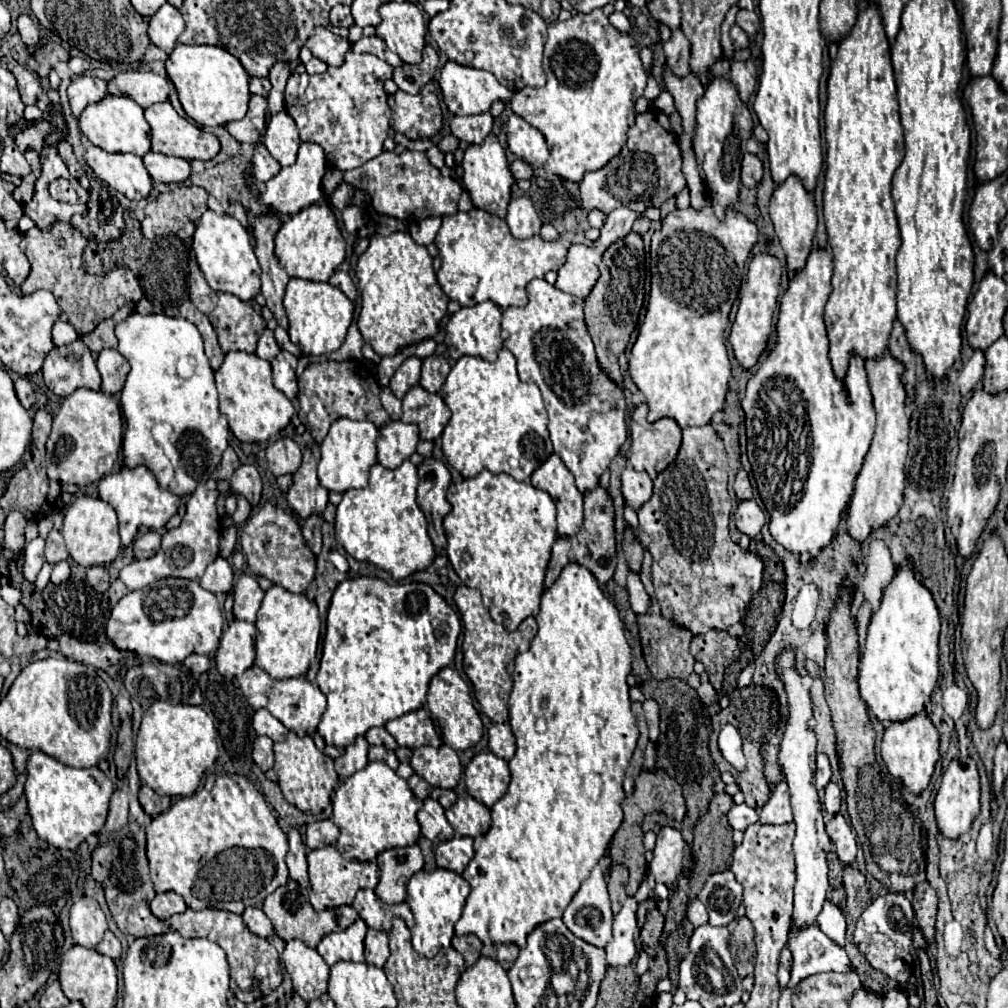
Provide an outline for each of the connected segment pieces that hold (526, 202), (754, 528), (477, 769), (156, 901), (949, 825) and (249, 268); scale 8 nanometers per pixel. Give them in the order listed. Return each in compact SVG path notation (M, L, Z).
M514 197L508 205L506 223L510 227L510 233L516 239L528 239L538 235L542 221L528 197Z
M748 499L748 501L740 501L740 505L734 513L734 521L736 521L736 527L740 533L746 533L748 537L754 539L766 523L766 515L758 507L756 501Z
M490 751L478 753L464 771L466 789L486 807L492 807L508 789L510 769L508 763Z
M168 891L168 893L156 895L156 897L152 899L152 903L150 903L150 909L152 909L152 913L154 913L158 919L164 921L164 919L168 919L168 917L172 917L172 915L176 915L176 913L182 913L182 911L186 909L186 903L184 903L184 899L182 899L180 895Z
M970 757L954 759L948 765L948 769L944 771L942 785L940 785L936 799L934 799L934 813L936 813L938 829L944 837L958 839L960 835L970 831L974 817L980 813L978 797L980 797L980 783L978 783L978 769L976 769L974 759L970 759Z
M208 209L200 217L200 223L196 223L192 249L204 279L214 291L236 295L242 301L250 301L260 293L260 265L256 261L250 235L234 217L222 217Z

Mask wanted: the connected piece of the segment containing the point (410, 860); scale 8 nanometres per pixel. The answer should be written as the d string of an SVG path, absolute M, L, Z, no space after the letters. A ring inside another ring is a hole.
M418 845L412 847L396 847L378 855L380 881L376 887L376 895L388 905L404 903L406 885L414 873L418 873L424 865L424 857Z

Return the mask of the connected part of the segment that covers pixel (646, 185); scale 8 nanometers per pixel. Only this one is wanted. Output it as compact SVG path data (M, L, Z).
M648 109L646 113L636 115L636 123L628 129L628 143L622 153L606 167L584 175L580 195L586 209L610 213L618 203L636 213L644 213L648 207L660 207L668 197L678 195L684 185L686 179L682 173L682 157L676 143L676 133L664 113Z

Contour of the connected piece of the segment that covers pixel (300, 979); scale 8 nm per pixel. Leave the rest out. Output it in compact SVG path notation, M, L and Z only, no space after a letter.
M292 939L286 943L282 961L286 965L286 971L292 977L294 991L304 1001L314 1001L326 993L330 967L318 955L316 949L308 947L298 939Z

